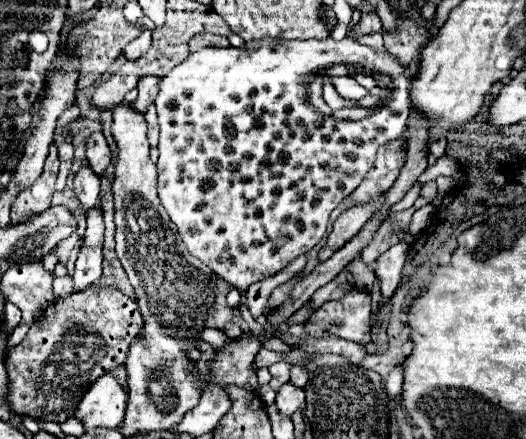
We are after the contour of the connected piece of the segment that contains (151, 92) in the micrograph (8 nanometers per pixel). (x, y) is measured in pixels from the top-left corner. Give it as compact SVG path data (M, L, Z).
M142 76L138 80L138 100L132 104L138 112L144 112L148 108L150 102L154 102L156 94L158 94L158 82L160 78L158 76Z

